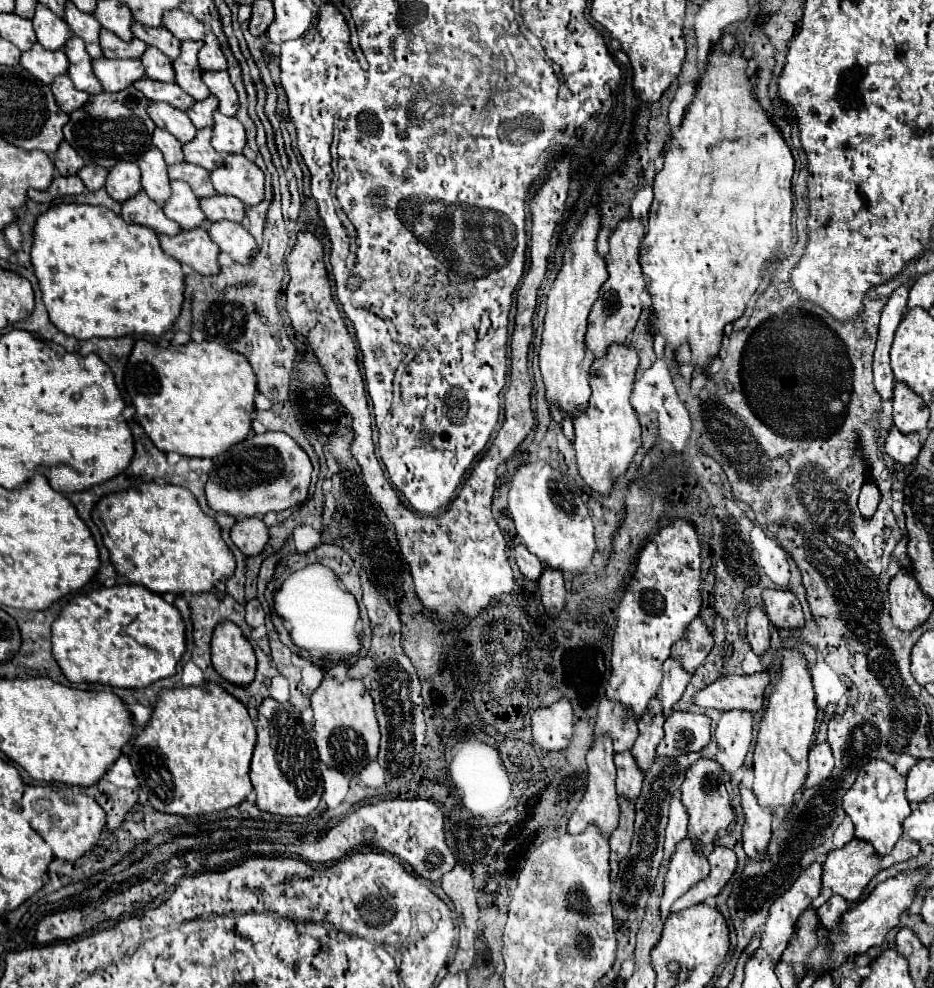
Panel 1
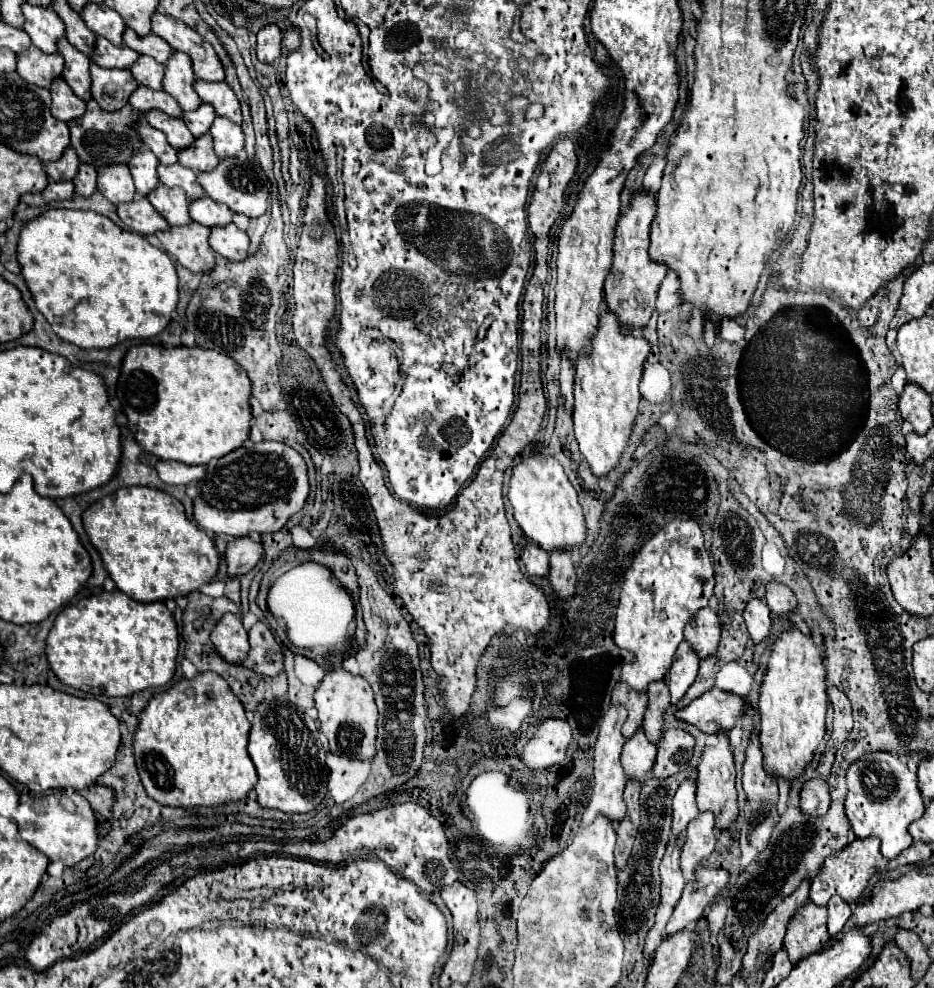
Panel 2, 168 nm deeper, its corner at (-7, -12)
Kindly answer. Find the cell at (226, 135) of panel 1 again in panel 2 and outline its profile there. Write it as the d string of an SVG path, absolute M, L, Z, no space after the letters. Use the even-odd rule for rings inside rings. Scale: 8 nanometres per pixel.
M216 117L216 121L210 127L210 135L214 137L214 151L220 159L236 157L236 153L244 149L244 133L240 125L224 117Z

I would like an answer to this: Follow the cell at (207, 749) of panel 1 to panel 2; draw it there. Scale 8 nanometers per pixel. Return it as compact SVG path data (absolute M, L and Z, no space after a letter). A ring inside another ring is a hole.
M198 673L194 679L182 679L166 693L154 695L140 713L134 735L134 757L146 793L166 807L218 807L236 803L256 787L258 773L248 755L250 723L246 711L230 691L228 683L216 673Z

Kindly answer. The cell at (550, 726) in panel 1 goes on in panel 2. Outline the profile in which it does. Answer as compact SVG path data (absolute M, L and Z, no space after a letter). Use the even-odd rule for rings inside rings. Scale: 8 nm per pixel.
M548 717L540 723L534 737L526 743L520 757L530 769L552 767L564 761L570 739L572 739L570 723L564 719Z

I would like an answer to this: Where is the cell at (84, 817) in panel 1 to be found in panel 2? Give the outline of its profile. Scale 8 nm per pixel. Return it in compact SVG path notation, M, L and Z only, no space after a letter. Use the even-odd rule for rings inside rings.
M56 791L50 795L30 797L30 801L18 807L14 819L22 837L32 847L50 857L50 861L62 861L66 867L74 867L98 849L98 819L90 803L80 793Z

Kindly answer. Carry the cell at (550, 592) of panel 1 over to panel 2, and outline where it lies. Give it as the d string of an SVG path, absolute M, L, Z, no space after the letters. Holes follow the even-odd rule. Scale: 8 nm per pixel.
M556 551L550 555L548 581L560 599L570 599L574 595L576 571L572 565L570 551Z

